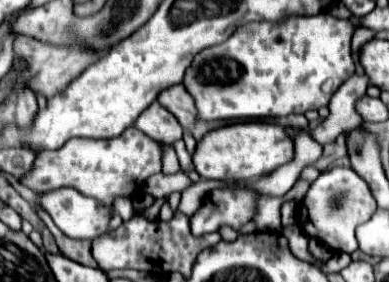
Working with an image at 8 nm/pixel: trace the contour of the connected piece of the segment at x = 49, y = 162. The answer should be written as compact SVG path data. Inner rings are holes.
M131 127L125 129L123 135L115 137L115 139L71 139L67 141L67 145L63 145L61 149L55 151L43 151L37 155L33 167L19 179L21 185L29 187L35 193L49 193L61 187L73 187L79 193L93 197L99 201L99 207L109 209L111 215L115 215L115 199L117 197L133 197L137 193L137 189L151 177L161 173L163 167L163 145L157 141L151 141L151 137L147 137L145 133L139 133L139 129Z

